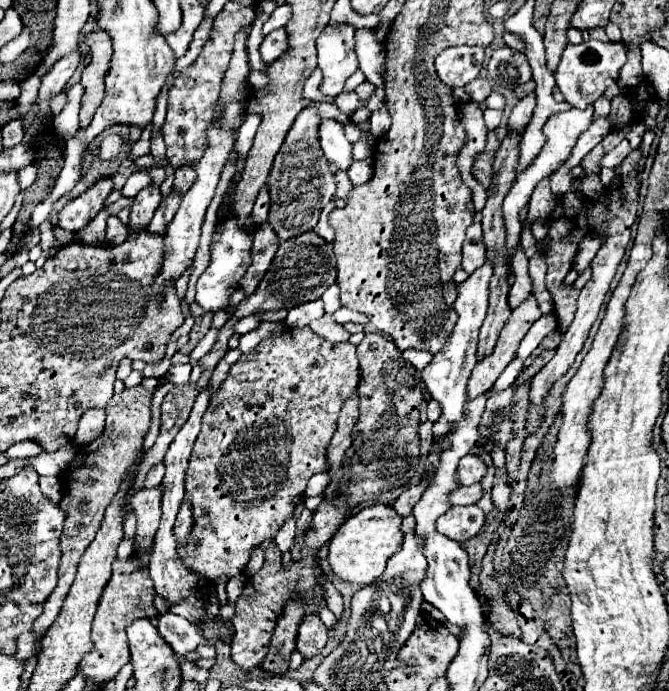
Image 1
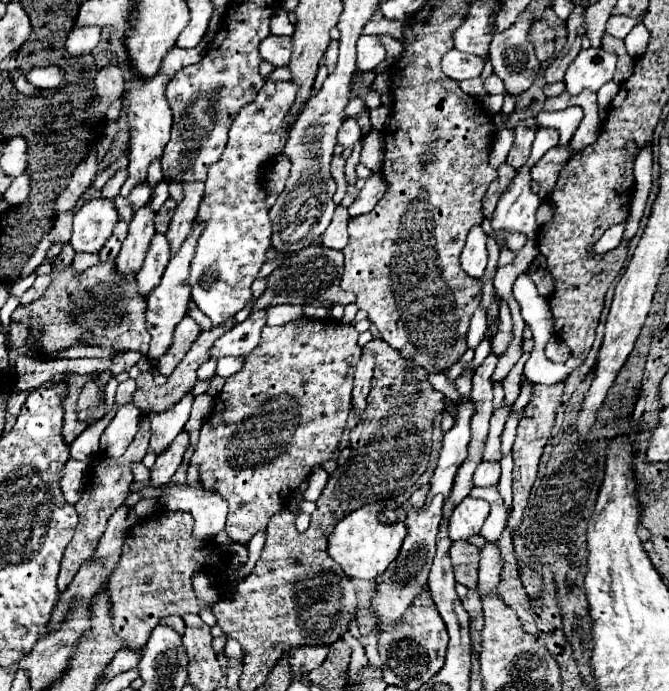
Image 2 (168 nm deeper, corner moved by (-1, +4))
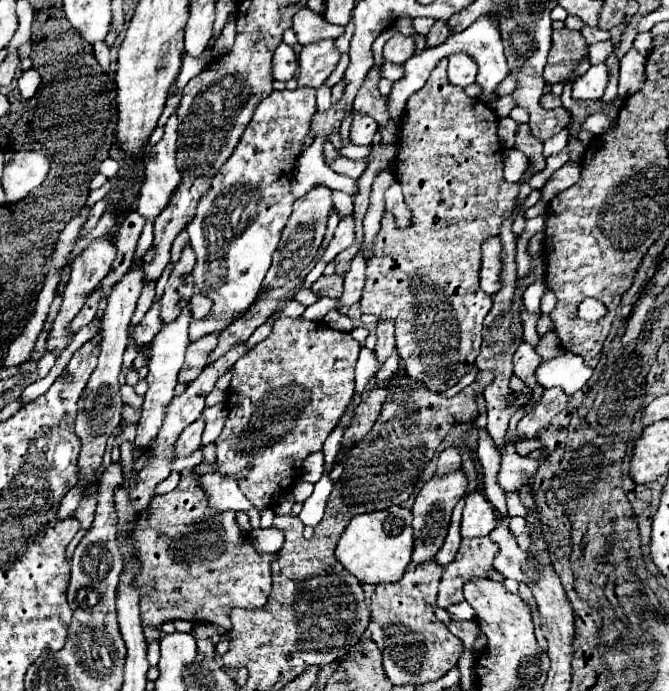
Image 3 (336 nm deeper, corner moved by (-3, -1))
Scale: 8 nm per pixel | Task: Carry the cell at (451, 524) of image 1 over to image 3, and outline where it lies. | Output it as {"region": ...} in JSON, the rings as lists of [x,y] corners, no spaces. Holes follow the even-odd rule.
{"region":[[[474,491],[466,497],[464,515],[462,515],[462,537],[484,537],[496,527],[496,511],[490,501]]]}

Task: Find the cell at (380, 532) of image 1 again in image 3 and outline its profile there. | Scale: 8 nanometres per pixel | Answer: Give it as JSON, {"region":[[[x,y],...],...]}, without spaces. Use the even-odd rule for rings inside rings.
{"region":[[[392,505],[382,511],[372,511],[352,517],[336,547],[336,559],[360,581],[360,583],[396,583],[402,579],[414,551],[412,537],[412,513],[400,505]]]}

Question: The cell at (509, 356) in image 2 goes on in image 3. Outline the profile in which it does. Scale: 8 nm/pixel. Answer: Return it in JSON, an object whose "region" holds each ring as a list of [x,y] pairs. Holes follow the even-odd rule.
{"region":[[[508,433],[508,447],[502,453],[502,467],[498,473],[498,483],[506,493],[520,493],[524,487],[532,487],[534,475],[540,461],[532,457],[520,457],[514,449],[514,439]]]}

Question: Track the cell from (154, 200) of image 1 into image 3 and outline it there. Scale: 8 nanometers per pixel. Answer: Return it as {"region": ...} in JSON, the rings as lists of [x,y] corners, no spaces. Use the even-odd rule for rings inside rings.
{"region":[[[136,265],[134,269],[130,269],[122,281],[112,289],[110,297],[108,297],[108,305],[106,305],[106,315],[102,321],[102,333],[104,333],[104,341],[100,343],[100,361],[96,371],[92,373],[80,401],[78,401],[78,417],[76,417],[76,435],[80,437],[82,443],[82,451],[78,457],[78,481],[84,487],[84,493],[90,489],[90,485],[98,483],[96,471],[102,465],[102,455],[104,455],[104,447],[106,441],[112,433],[112,429],[116,425],[120,425],[120,413],[122,413],[122,399],[120,399],[120,383],[118,383],[118,375],[122,369],[122,355],[126,349],[126,341],[128,341],[128,325],[130,319],[134,315],[136,309],[136,301],[142,293],[142,265]]]}

